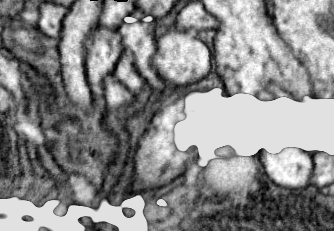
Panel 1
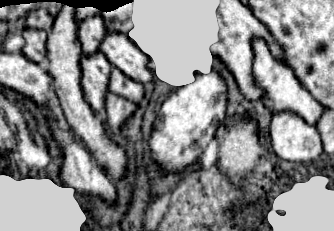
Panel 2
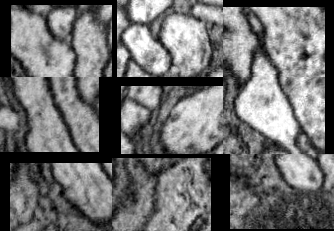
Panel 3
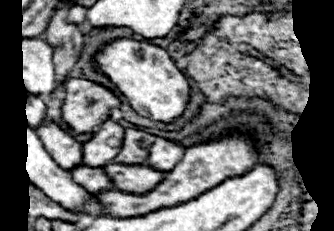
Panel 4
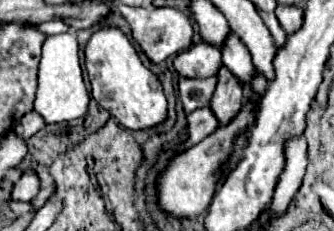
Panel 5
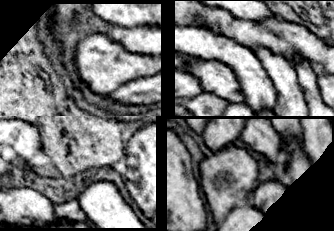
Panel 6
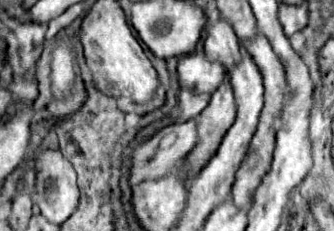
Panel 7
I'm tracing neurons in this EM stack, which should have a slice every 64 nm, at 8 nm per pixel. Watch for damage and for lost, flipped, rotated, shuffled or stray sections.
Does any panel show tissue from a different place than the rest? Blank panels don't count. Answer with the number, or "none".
none

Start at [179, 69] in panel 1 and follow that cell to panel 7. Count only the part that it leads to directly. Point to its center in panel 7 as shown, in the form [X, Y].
[166, 26]

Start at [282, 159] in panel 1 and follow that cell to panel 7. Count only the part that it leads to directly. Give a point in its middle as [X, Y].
[20, 214]

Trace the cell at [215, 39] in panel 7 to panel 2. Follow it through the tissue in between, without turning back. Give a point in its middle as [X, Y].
[125, 13]

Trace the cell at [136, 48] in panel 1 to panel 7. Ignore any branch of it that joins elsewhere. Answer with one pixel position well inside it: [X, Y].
[196, 74]

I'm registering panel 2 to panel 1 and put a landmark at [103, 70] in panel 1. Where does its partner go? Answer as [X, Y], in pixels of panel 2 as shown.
[98, 83]

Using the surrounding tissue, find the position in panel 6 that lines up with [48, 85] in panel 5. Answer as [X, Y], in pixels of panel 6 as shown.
[98, 220]

